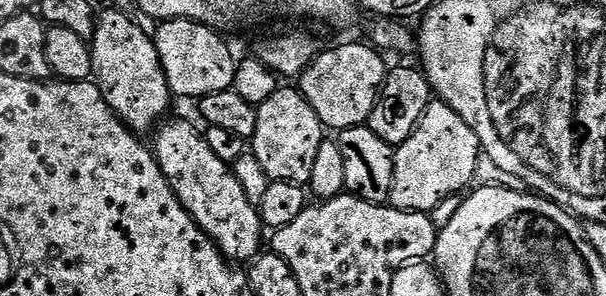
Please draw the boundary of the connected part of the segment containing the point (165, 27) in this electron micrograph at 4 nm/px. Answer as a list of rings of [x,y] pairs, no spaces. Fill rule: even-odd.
[[[168,18],[158,27],[154,43],[170,85],[171,95],[197,100],[212,92],[224,92],[234,85],[236,57],[219,31],[187,18]]]

